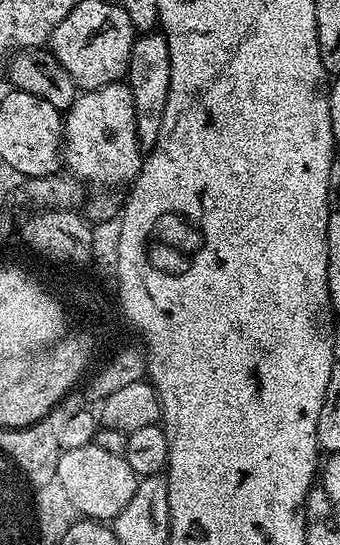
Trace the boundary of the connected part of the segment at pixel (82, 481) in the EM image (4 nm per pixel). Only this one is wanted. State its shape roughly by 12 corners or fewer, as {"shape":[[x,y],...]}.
{"shape":[[93,441],[61,450],[55,480],[81,516],[112,521],[138,477]]}

